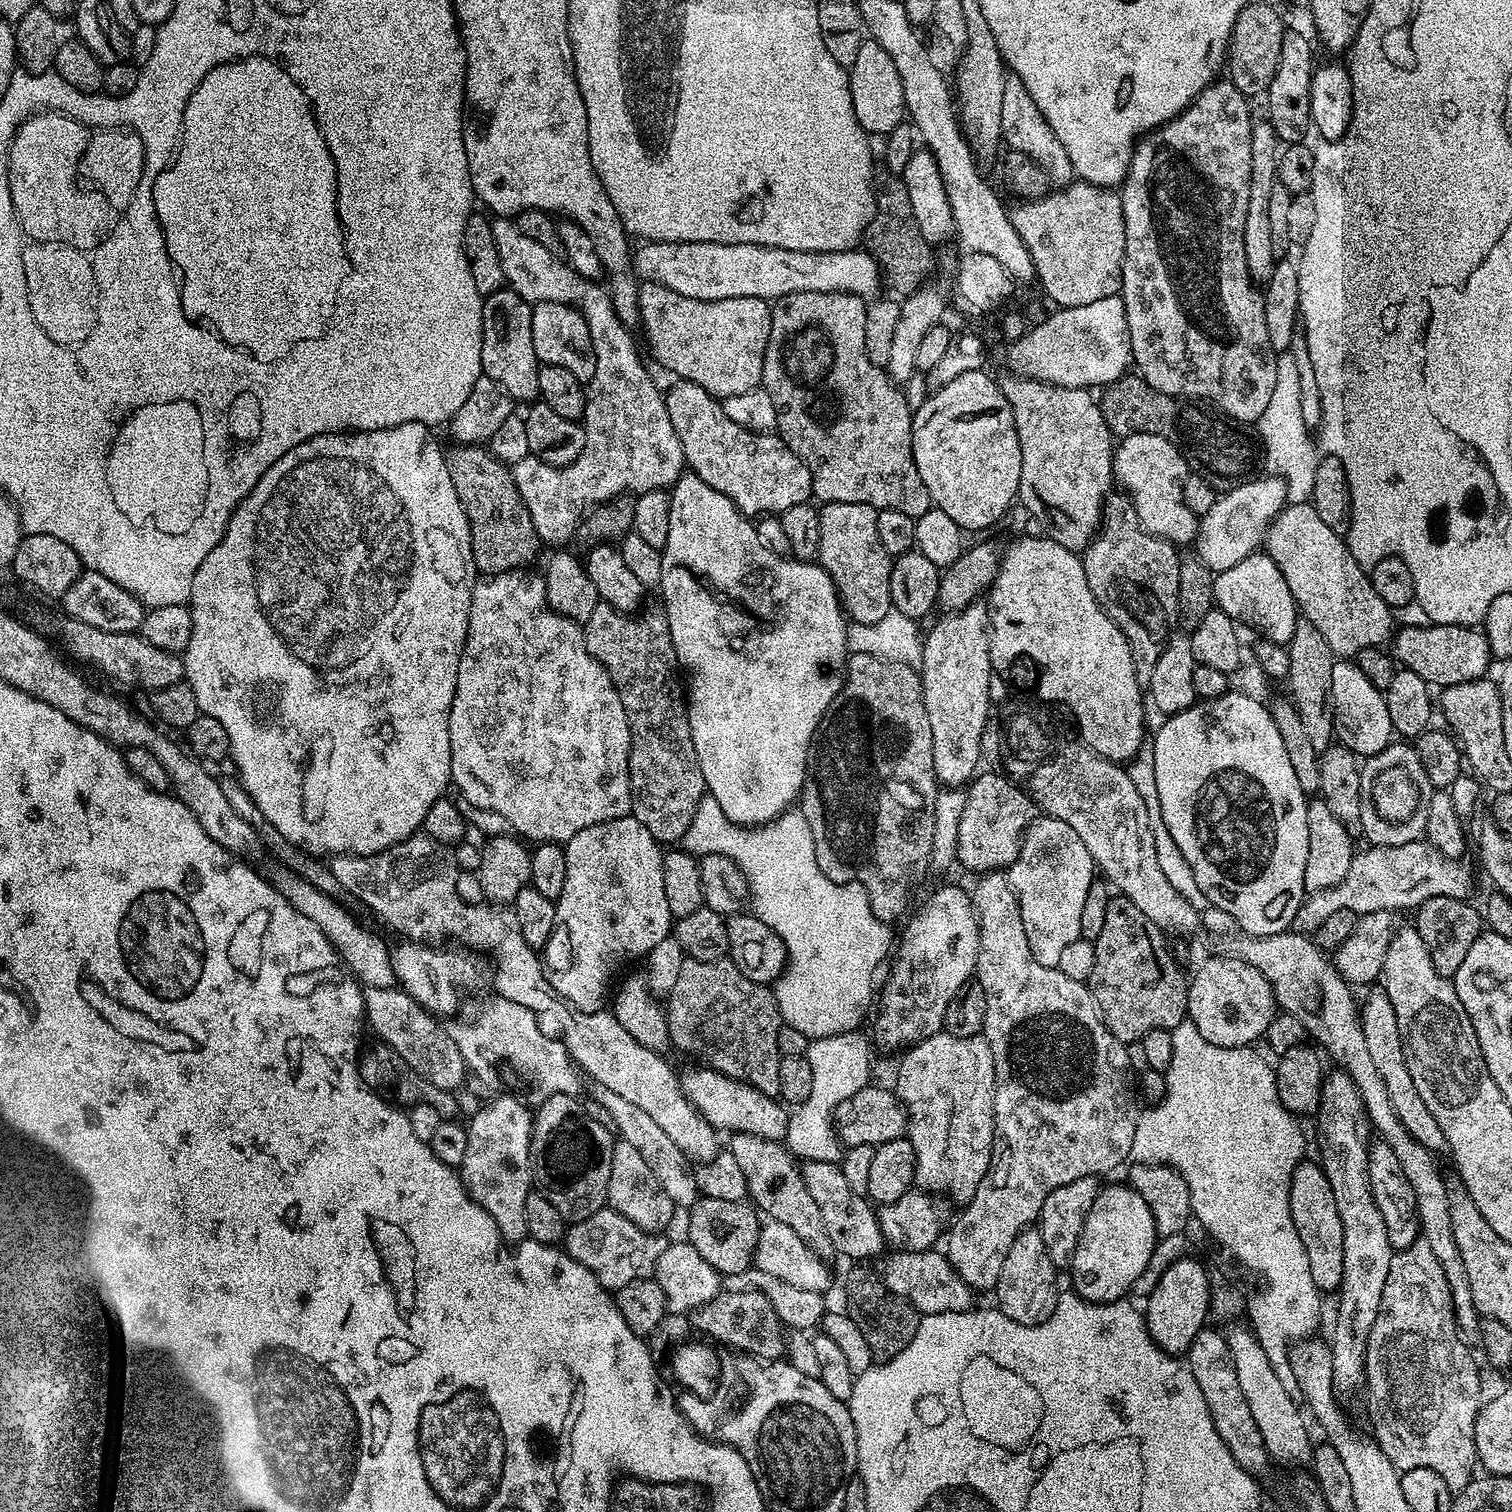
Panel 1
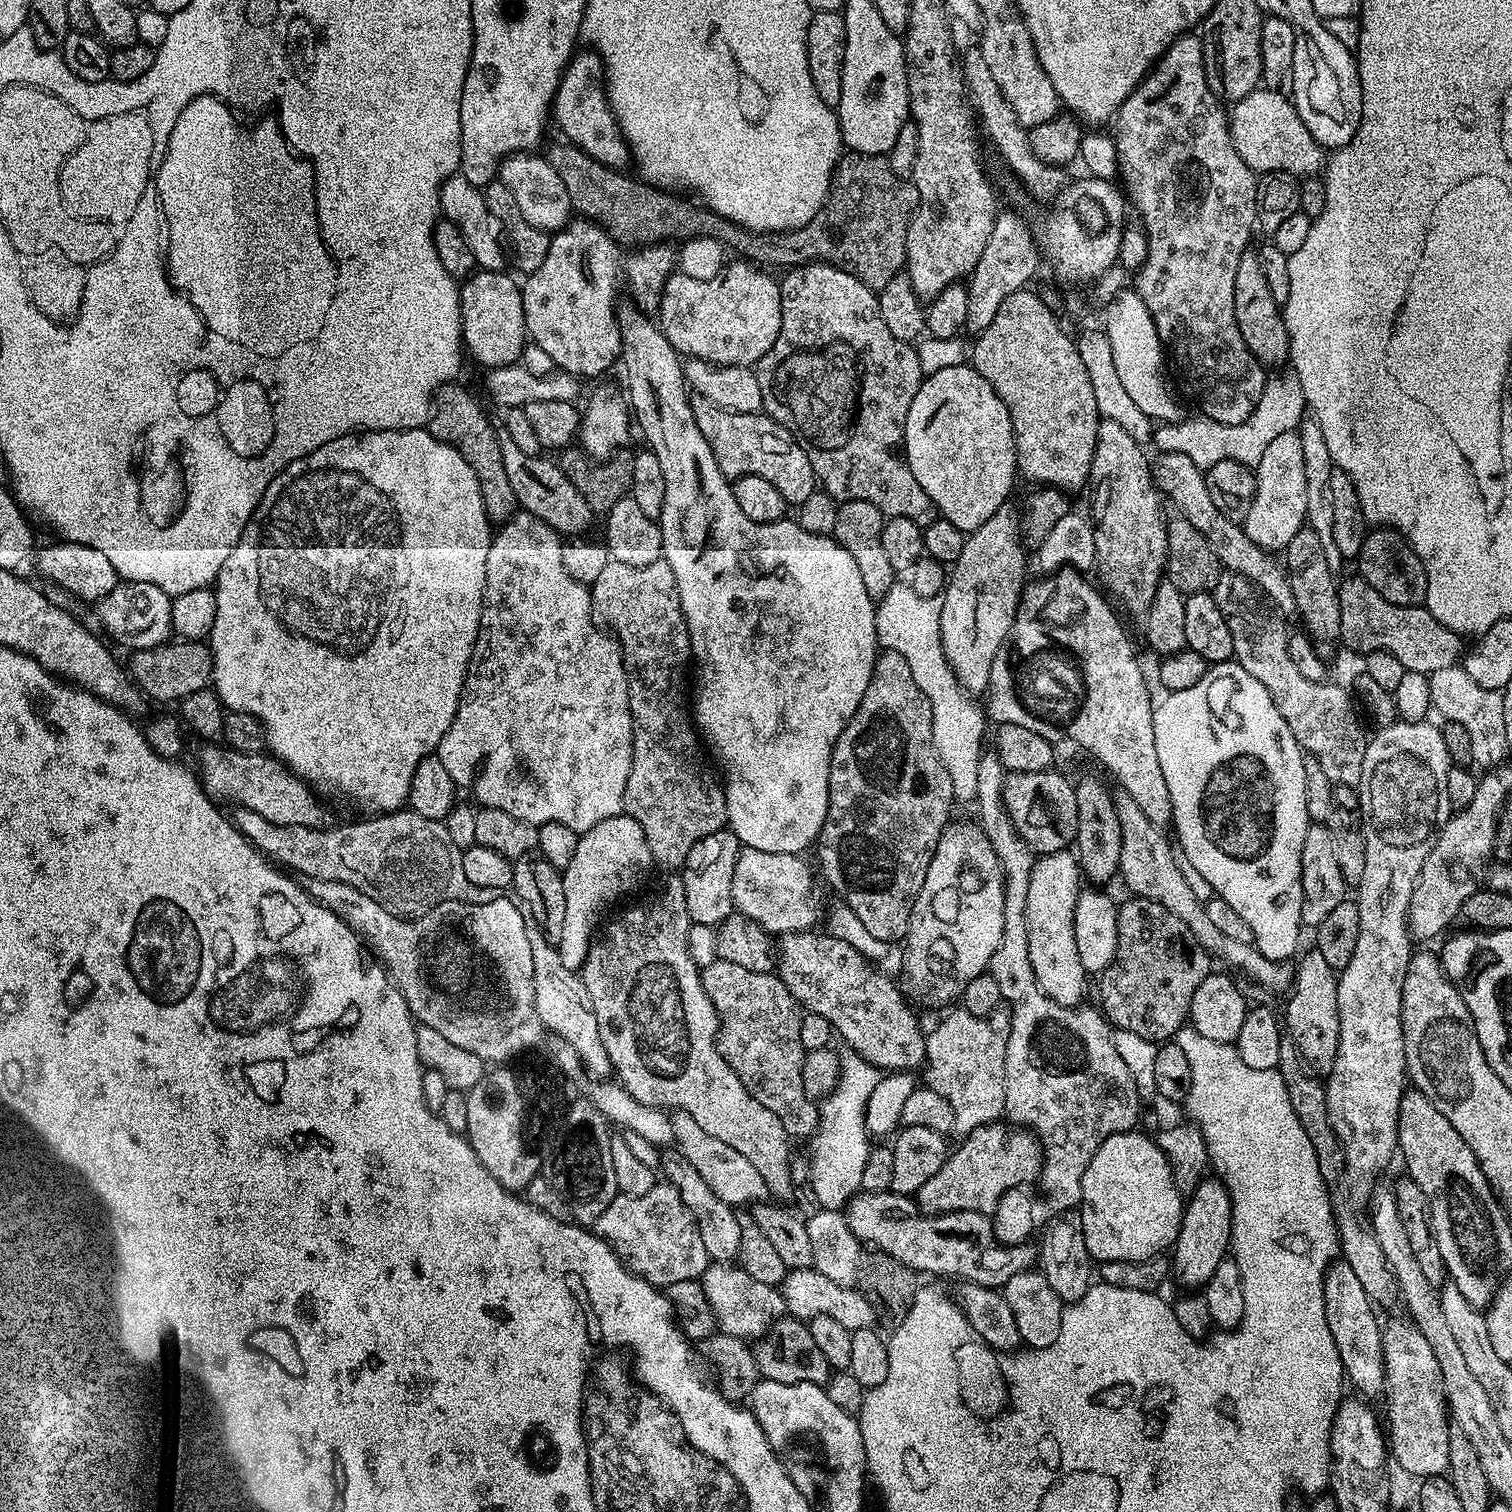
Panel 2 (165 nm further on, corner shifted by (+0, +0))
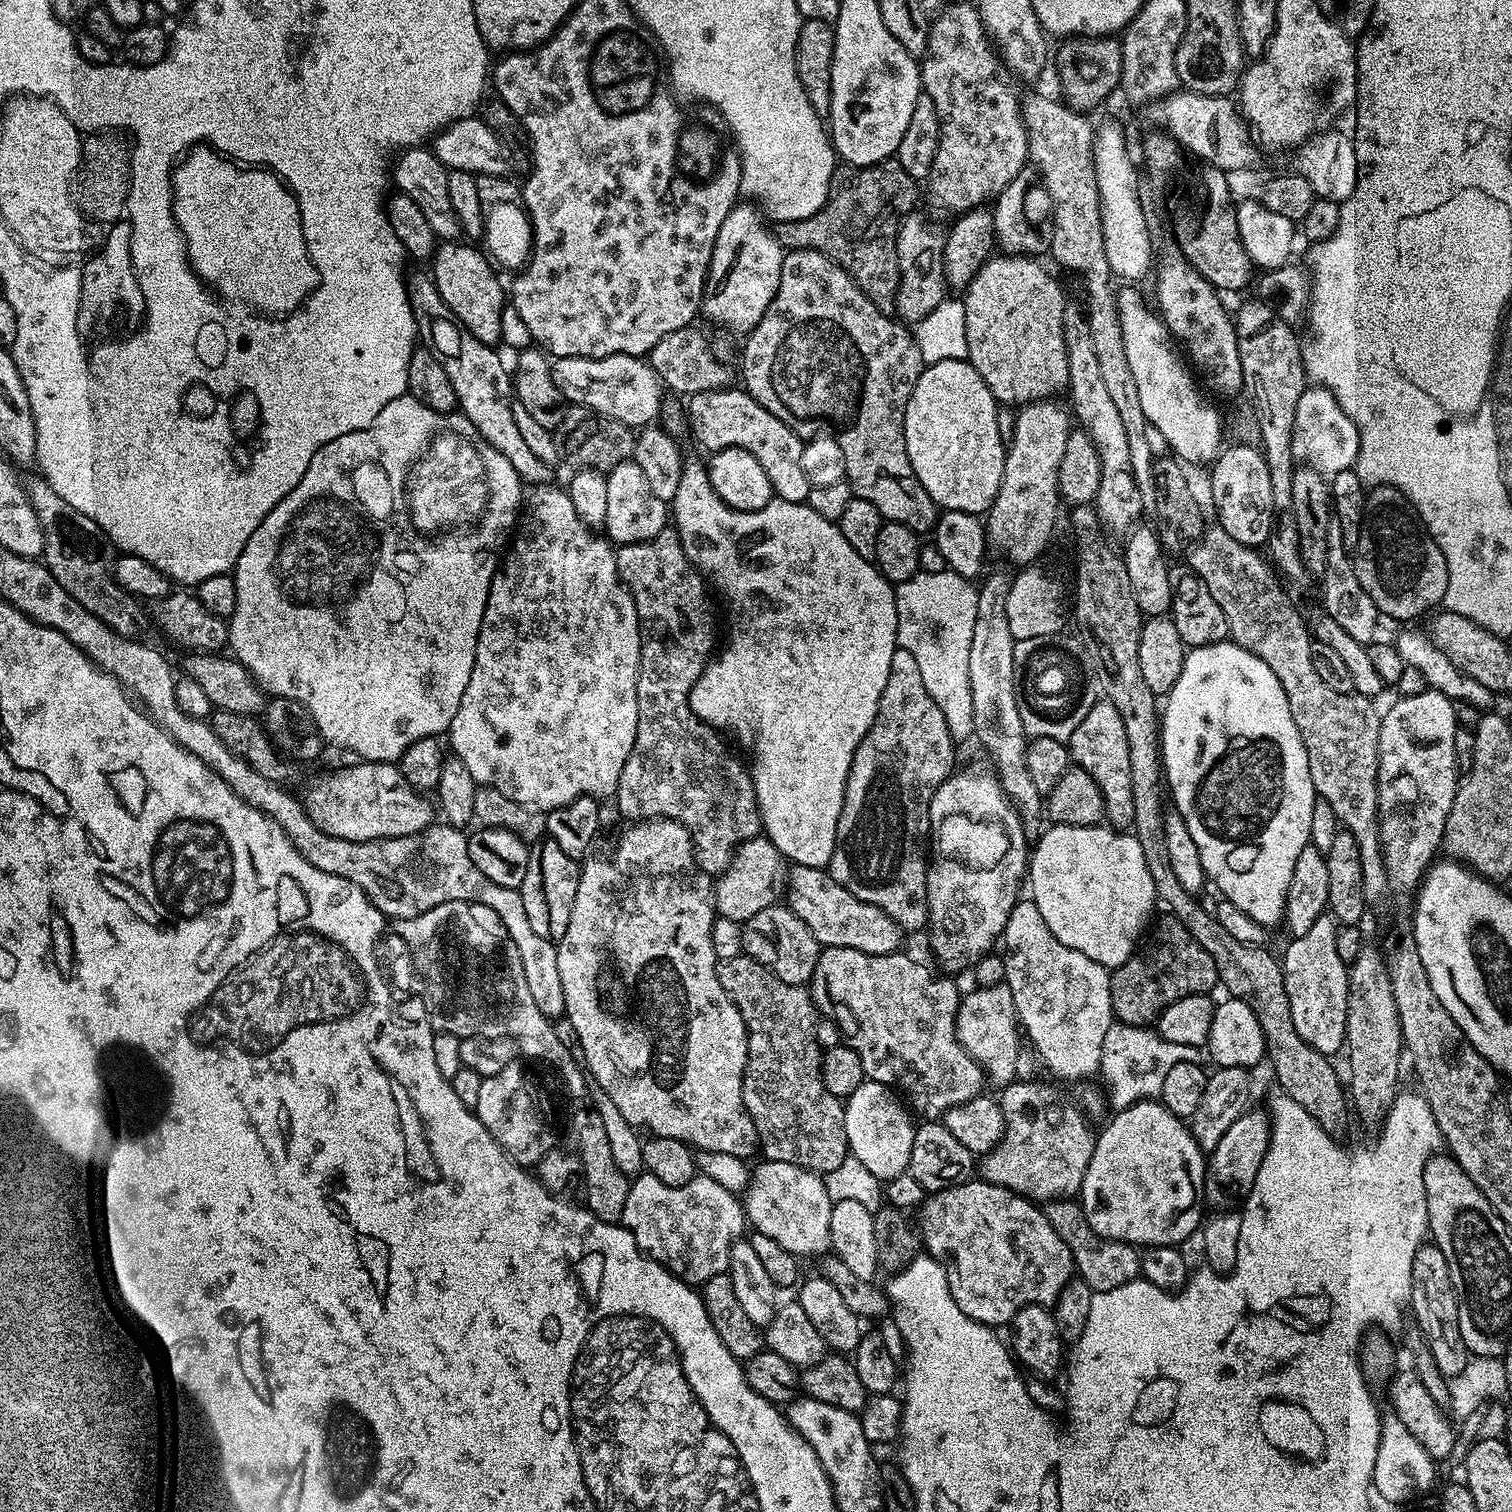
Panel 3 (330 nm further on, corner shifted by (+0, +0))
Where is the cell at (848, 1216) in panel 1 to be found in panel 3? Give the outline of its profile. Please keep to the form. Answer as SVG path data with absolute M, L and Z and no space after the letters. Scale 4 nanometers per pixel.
M972 1178L966 1184L955 1184L949 1188L943 1188L941 1192L931 1193L923 1201L920 1210L918 1231L922 1237L923 1251L935 1258L946 1270L950 1294L954 1298L954 1302L958 1302L958 1310L962 1310L962 1314L966 1314L971 1320L976 1320L979 1324L989 1326L1004 1324L1004 1326L1008 1326L1011 1325L1012 1320L1018 1314L1018 1310L1022 1310L1027 1304L1055 1305L1064 1287L1068 1285L1069 1280L1073 1279L1074 1265L1070 1246L1066 1246L1066 1242L1058 1234L1058 1230L1054 1230L1054 1226L1048 1221L1047 1216L1027 1196L1019 1196L1017 1192L1011 1192L1009 1188L1003 1188L997 1184L991 1184L991 1182L983 1178Z

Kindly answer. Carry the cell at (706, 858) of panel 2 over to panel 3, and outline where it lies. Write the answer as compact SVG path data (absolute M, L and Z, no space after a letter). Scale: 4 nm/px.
M761 834L740 845L732 856L730 866L715 877L714 903L717 913L743 925L744 921L754 918L758 910L766 910L766 906L777 903L782 896L784 867L784 857L767 836Z

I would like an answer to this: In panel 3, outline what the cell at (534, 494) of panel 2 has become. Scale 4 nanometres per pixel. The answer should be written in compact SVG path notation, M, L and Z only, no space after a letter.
M427 271L416 272L413 276L411 273L407 277L406 283L408 285L408 300L412 303L412 313L416 318L419 339L431 351L435 352L436 357L442 362L442 370L446 370L446 375L450 377L450 386L454 386L459 411L463 412L464 417L477 428L482 434L482 438L486 438L486 442L490 442L496 450L506 454L510 466L514 466L514 470L525 485L535 486L553 483L553 465L542 462L542 458L537 458L531 453L530 446L526 446L521 432L518 431L518 422L514 422L514 410L512 409L514 380L509 369L508 372L504 369L504 360L496 353L497 349L491 344L478 342L478 338L474 338L474 334L470 334L470 330L466 330L464 325L452 315L446 302L442 302L442 294L436 289L436 283L432 281L431 275Z

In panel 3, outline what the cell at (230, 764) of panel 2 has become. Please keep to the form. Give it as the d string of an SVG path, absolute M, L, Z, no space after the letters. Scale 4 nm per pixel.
M355 763L329 776L320 776L305 786L302 791L304 811L316 826L326 834L350 842L402 838L432 827L438 816L433 801L410 786L395 763Z

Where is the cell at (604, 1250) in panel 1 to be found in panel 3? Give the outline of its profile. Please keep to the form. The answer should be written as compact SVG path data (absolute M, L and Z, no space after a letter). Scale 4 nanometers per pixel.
M641 1174L628 1185L626 1207L622 1209L620 1223L634 1234L634 1240L644 1255L669 1268L680 1280L693 1286L702 1286L710 1278L727 1273L730 1250L737 1240L745 1235L746 1217L741 1197L735 1192L718 1186L714 1178L697 1174L686 1186L666 1186L658 1178Z

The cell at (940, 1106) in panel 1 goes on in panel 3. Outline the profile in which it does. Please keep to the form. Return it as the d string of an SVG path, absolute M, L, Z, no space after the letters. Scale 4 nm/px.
M1006 983L994 986L973 987L973 992L965 991L960 997L956 1015L956 1036L961 1046L973 1056L984 1069L987 1079L1003 1086L1017 1079L1020 1068L1020 1040L1018 1021L1010 986Z

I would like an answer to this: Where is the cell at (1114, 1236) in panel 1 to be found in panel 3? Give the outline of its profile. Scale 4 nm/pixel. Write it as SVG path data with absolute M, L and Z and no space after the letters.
M1159 1099L1140 1100L1114 1116L1104 1129L1099 1129L1090 1166L1086 1166L1086 1178L1082 1178L1078 1203L1086 1214L1086 1222L1107 1240L1144 1248L1183 1245L1183 1240L1190 1239L1195 1232L1197 1235L1205 1215L1206 1153L1192 1137L1191 1127L1181 1117L1170 1114Z

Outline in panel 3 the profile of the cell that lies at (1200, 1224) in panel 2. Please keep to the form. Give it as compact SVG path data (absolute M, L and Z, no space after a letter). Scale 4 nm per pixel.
M1245 1110L1232 1123L1230 1130L1222 1134L1218 1146L1214 1146L1214 1150L1207 1153L1204 1170L1204 1199L1211 1207L1213 1204L1213 1209L1235 1209L1254 1186L1254 1178L1258 1178L1258 1166L1262 1166L1262 1158L1266 1156L1272 1129L1267 1111L1252 1111Z

